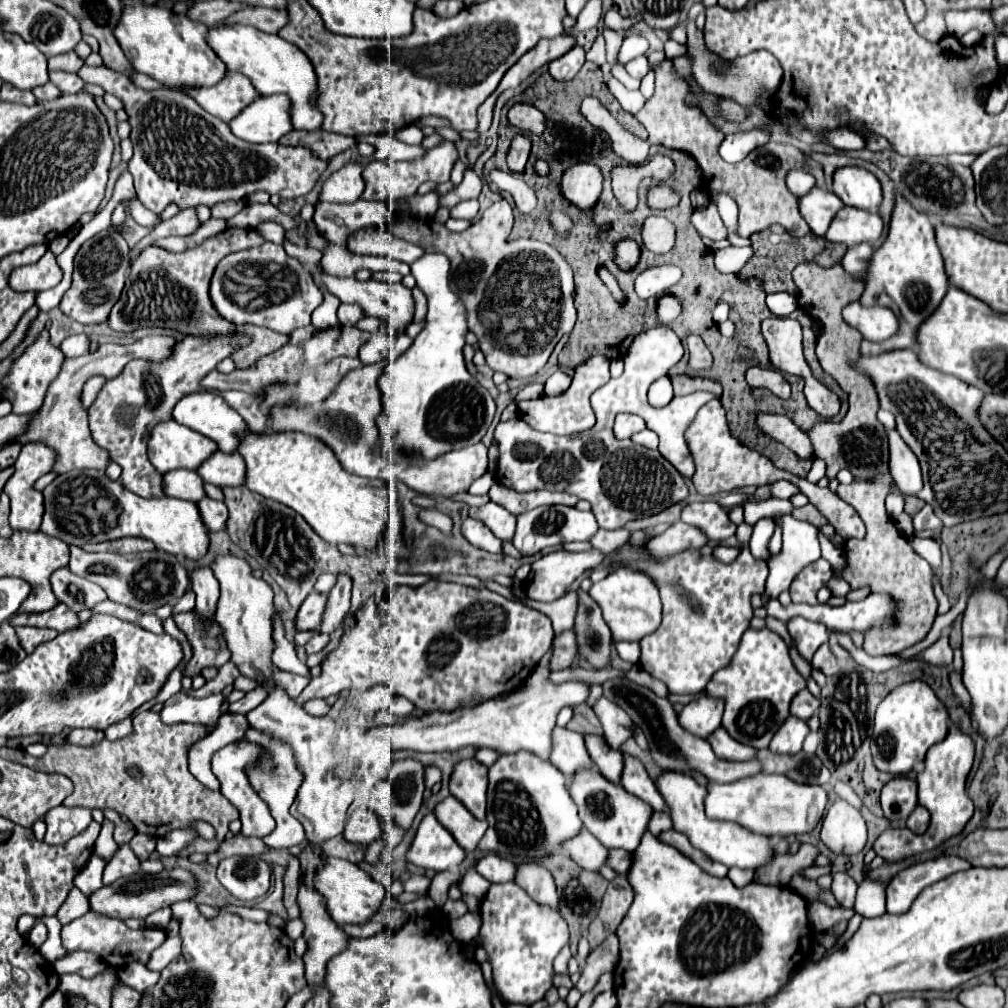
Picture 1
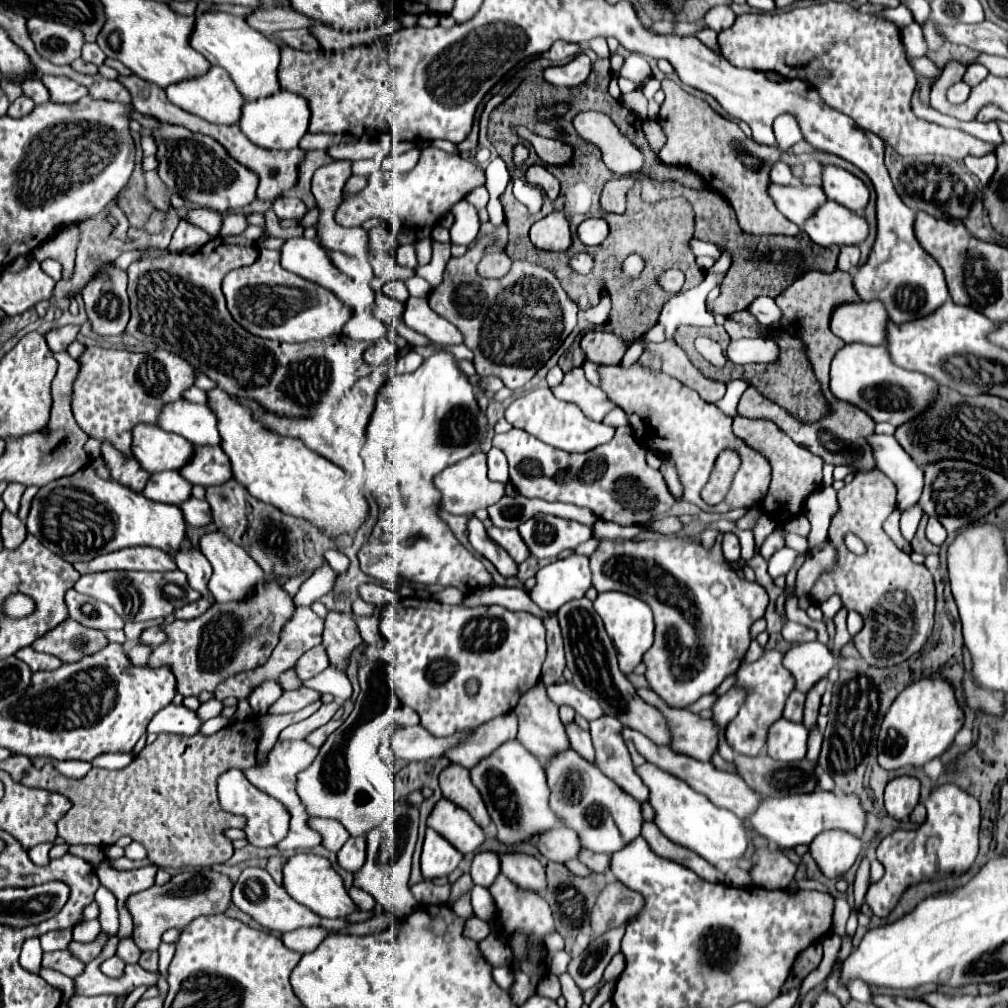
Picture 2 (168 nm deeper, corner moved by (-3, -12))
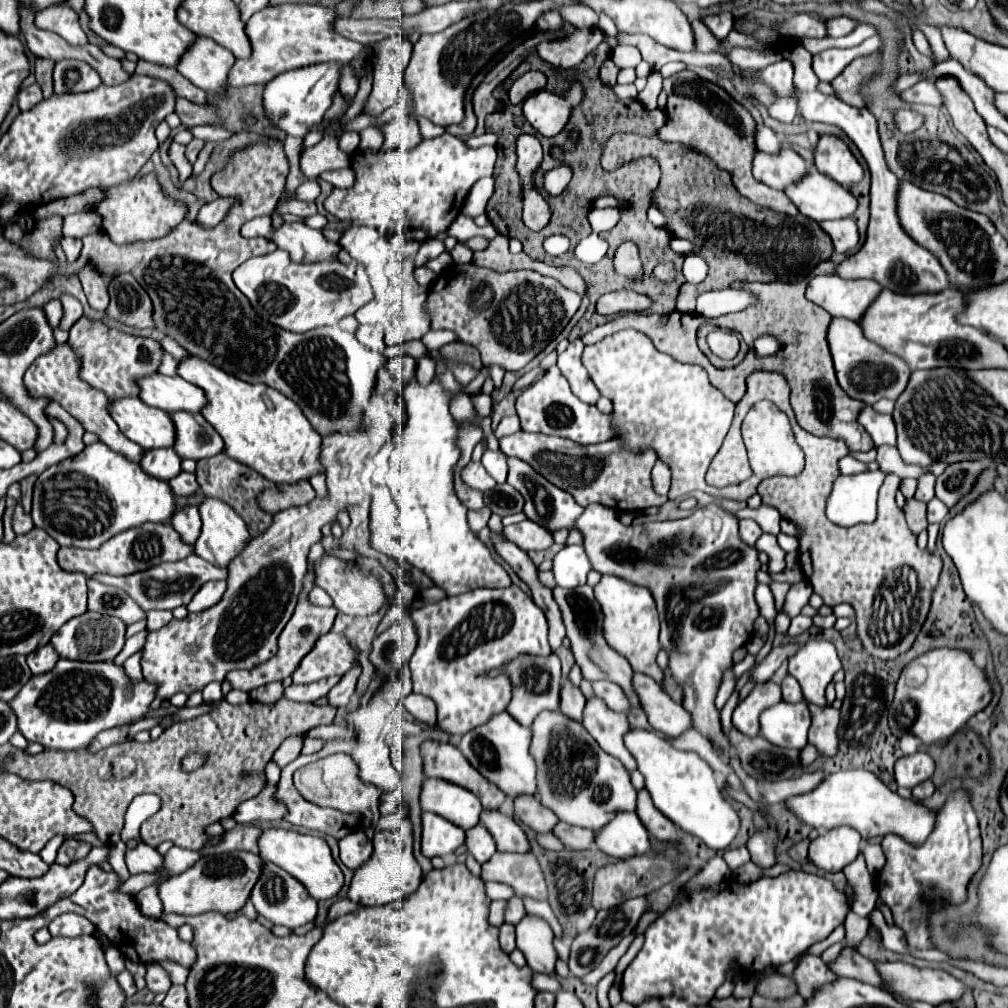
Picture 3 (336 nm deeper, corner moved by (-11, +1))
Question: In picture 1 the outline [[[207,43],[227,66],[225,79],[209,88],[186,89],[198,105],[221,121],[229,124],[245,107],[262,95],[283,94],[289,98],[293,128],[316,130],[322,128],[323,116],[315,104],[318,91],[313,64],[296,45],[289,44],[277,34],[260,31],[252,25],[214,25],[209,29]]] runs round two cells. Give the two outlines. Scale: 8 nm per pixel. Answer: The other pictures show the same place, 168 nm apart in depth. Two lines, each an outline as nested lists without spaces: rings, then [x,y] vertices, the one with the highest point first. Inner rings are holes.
[[[214,25],[209,29],[207,43],[225,63],[228,72],[242,73],[248,77],[253,88],[262,95],[283,94],[289,98],[293,128],[316,130],[322,128],[323,116],[315,104],[318,91],[317,75],[313,64],[296,45],[289,44],[277,34],[260,31],[252,25]]]
[[[227,72],[225,79],[209,88],[186,89],[198,105],[221,121],[229,124],[245,107],[251,105],[262,93],[253,88],[253,83],[242,73]]]

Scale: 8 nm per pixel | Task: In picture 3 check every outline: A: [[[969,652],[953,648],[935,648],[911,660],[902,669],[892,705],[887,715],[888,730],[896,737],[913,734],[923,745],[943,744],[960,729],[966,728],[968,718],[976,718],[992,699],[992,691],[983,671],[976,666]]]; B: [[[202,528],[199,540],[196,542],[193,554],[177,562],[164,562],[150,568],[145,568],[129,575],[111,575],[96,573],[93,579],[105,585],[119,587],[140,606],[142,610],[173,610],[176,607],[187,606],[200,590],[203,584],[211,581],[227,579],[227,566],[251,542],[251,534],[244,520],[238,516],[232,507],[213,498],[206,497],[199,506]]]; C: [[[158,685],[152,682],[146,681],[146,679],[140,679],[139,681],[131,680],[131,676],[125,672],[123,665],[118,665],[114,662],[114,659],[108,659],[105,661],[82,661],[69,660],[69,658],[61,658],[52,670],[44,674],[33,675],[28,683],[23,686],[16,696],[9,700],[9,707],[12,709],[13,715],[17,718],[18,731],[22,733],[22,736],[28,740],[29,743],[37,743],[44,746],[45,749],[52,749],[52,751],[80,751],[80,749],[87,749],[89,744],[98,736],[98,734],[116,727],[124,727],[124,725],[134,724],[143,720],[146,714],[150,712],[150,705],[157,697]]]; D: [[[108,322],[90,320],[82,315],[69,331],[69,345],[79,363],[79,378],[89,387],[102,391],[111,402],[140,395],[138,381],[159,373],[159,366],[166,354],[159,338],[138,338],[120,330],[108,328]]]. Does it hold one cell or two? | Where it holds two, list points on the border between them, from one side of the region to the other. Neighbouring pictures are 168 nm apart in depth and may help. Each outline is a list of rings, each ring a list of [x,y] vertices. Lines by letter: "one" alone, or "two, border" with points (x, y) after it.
A: one
B: two, border (193, 553), (195, 552), (214, 566), (226, 568)
C: one
D: one

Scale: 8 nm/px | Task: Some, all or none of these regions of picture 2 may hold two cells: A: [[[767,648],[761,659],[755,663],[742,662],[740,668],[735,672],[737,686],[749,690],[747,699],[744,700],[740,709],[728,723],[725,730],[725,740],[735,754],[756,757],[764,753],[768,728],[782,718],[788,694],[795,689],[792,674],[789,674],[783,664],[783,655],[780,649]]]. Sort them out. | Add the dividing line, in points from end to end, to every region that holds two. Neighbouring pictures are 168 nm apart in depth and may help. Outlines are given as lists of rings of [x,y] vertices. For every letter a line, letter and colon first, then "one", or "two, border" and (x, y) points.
A: one

